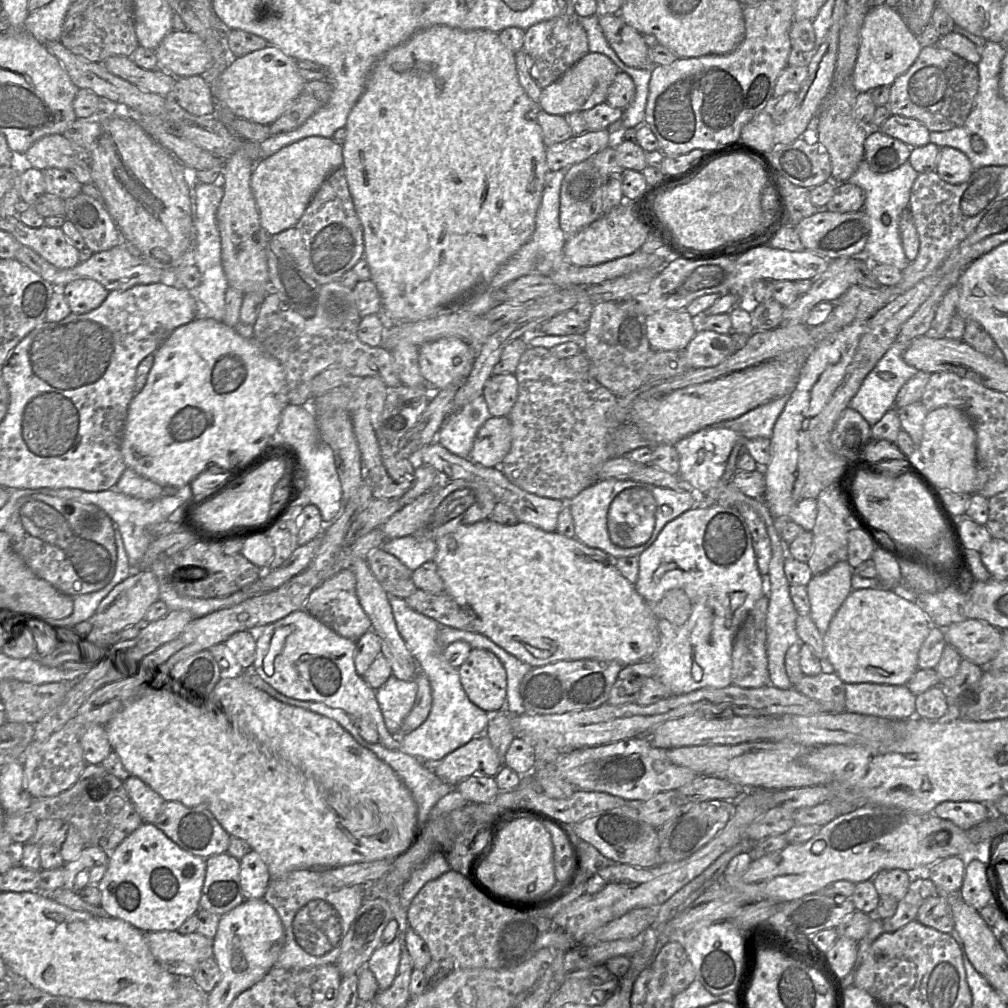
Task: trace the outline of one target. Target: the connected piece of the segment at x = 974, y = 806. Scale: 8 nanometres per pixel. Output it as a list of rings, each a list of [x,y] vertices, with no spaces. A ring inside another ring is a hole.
[[[944,801],[933,809],[933,813],[941,819],[953,822],[963,830],[968,830],[990,818],[986,804],[971,801]]]

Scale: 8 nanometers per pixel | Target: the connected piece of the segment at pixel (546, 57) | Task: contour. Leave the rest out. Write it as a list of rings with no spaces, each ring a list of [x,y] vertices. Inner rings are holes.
[[[559,17],[535,24],[525,31],[522,50],[530,57],[532,77],[544,89],[572,68],[588,52],[587,34],[577,17]]]

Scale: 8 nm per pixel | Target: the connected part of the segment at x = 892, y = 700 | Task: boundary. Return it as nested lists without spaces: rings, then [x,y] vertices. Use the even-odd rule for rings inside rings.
[[[845,684],[845,711],[850,713],[906,720],[916,717],[915,700],[907,685]]]

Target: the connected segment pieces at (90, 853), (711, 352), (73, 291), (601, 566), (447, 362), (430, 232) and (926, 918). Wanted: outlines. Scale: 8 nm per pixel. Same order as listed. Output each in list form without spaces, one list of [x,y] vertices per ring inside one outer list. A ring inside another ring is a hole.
[[[84,847],[79,856],[64,864],[63,888],[79,893],[88,886],[97,886],[107,866],[109,854],[98,847]]]
[[[701,331],[695,334],[683,351],[689,369],[698,369],[719,365],[736,352],[736,347],[731,334]]]
[[[78,279],[60,288],[75,314],[84,314],[99,307],[109,291],[94,279]]]
[[[490,519],[474,524],[462,525],[454,532],[435,539],[437,546],[433,560],[438,574],[444,583],[444,593],[453,598],[461,607],[467,609],[473,618],[474,632],[480,633],[495,644],[532,667],[542,667],[565,660],[617,661],[625,666],[652,659],[659,645],[658,620],[648,603],[636,591],[635,586],[622,576],[615,565],[615,560],[604,551],[584,545],[576,538],[568,538],[559,532],[546,532],[533,525],[517,522],[503,525]]]
[[[441,338],[419,347],[422,376],[434,390],[460,385],[470,374],[477,351],[461,338]]]
[[[432,26],[417,31],[408,40],[391,48],[376,61],[367,79],[363,94],[354,105],[347,118],[345,125],[347,136],[342,144],[342,167],[346,174],[355,211],[363,229],[364,259],[368,262],[370,268],[370,280],[375,284],[381,296],[383,311],[388,313],[389,317],[395,321],[394,323],[414,323],[428,319],[442,312],[449,312],[451,309],[461,304],[466,304],[468,306],[489,288],[489,283],[499,268],[530,240],[535,231],[536,214],[540,207],[545,187],[545,175],[548,171],[551,171],[547,165],[547,147],[543,142],[541,127],[537,122],[537,112],[538,104],[528,97],[519,82],[516,70],[515,53],[502,44],[498,33],[495,32],[487,30],[463,31],[448,26]]]
[[[946,894],[928,898],[919,908],[916,920],[937,931],[948,933],[954,929],[954,920]]]

